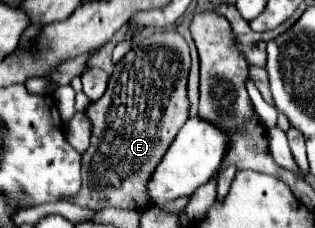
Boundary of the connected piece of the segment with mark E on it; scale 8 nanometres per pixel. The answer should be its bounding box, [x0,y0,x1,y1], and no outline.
[71,31,191,211]

